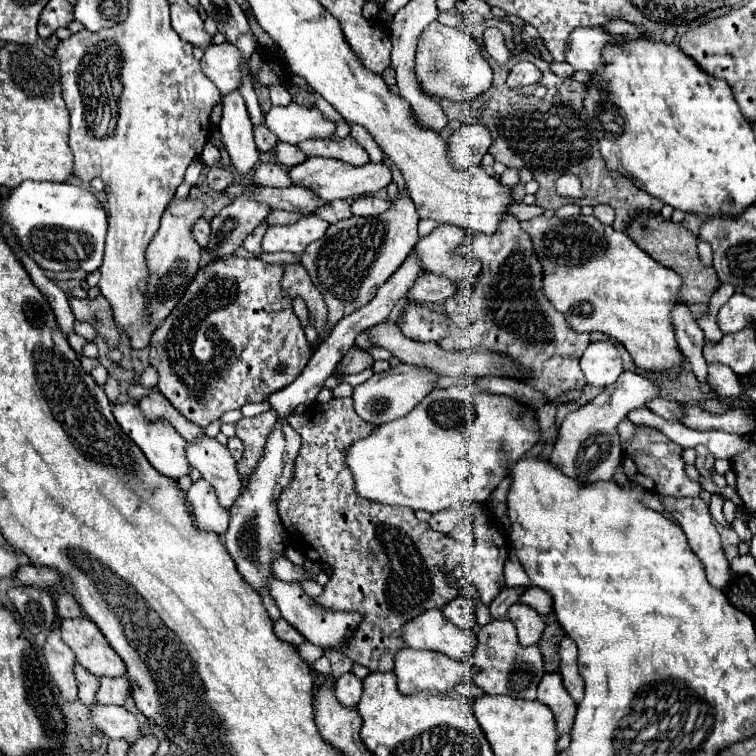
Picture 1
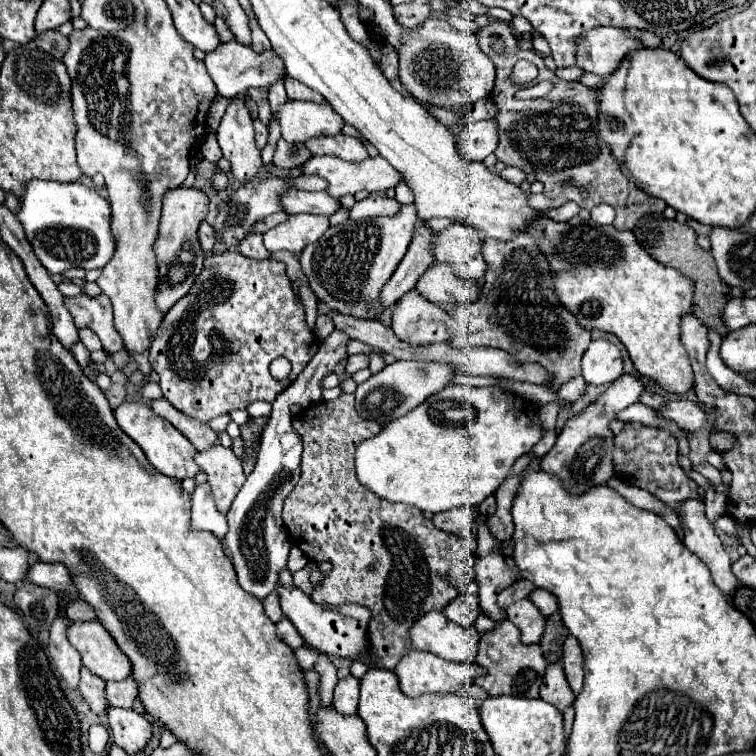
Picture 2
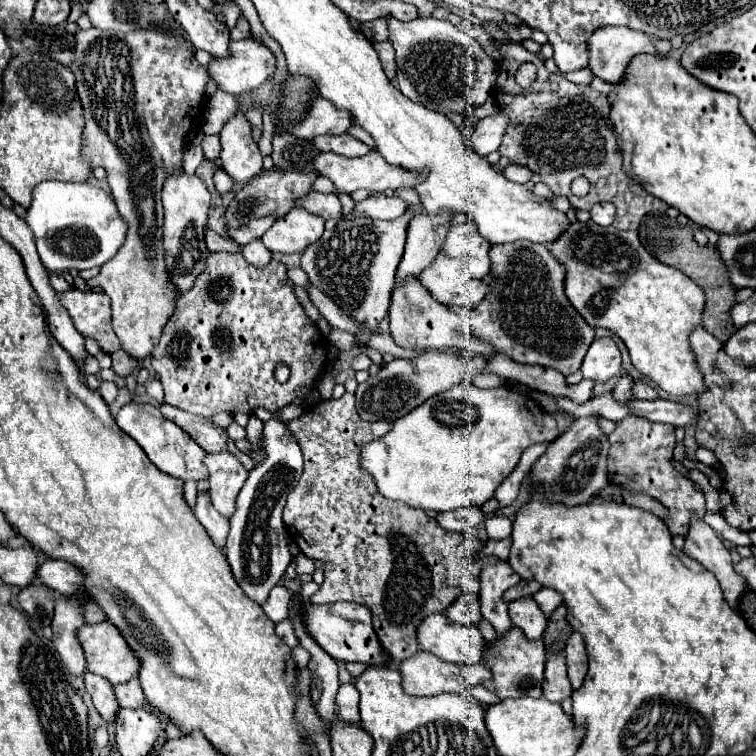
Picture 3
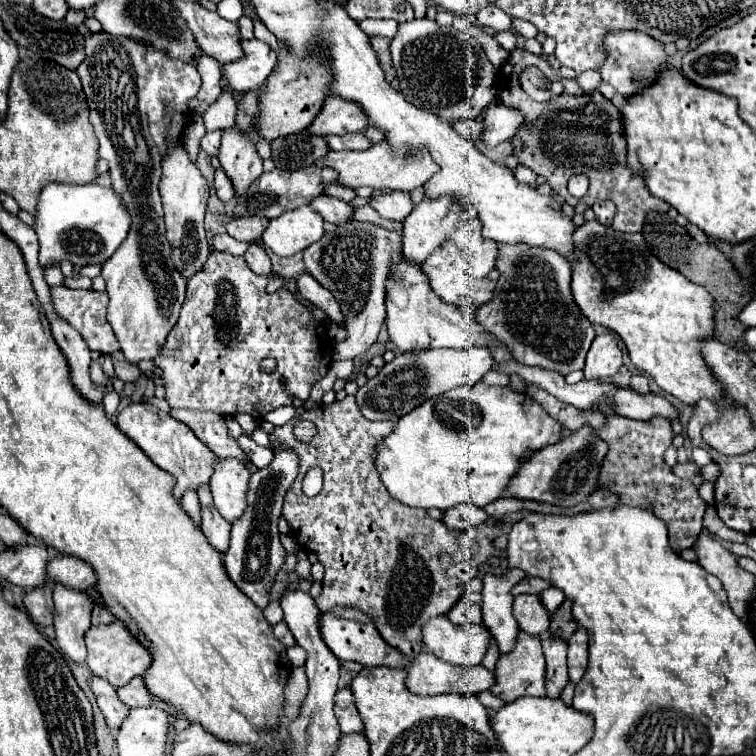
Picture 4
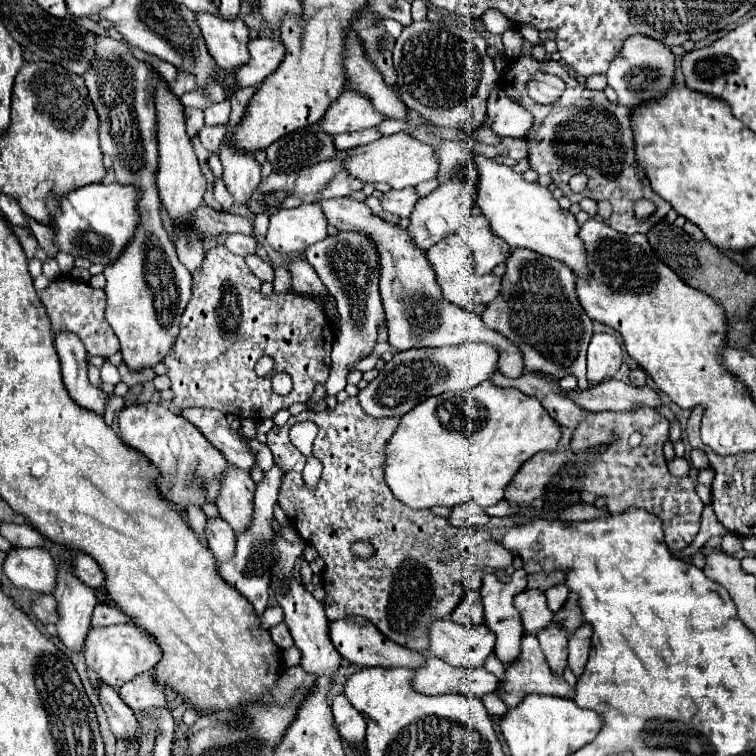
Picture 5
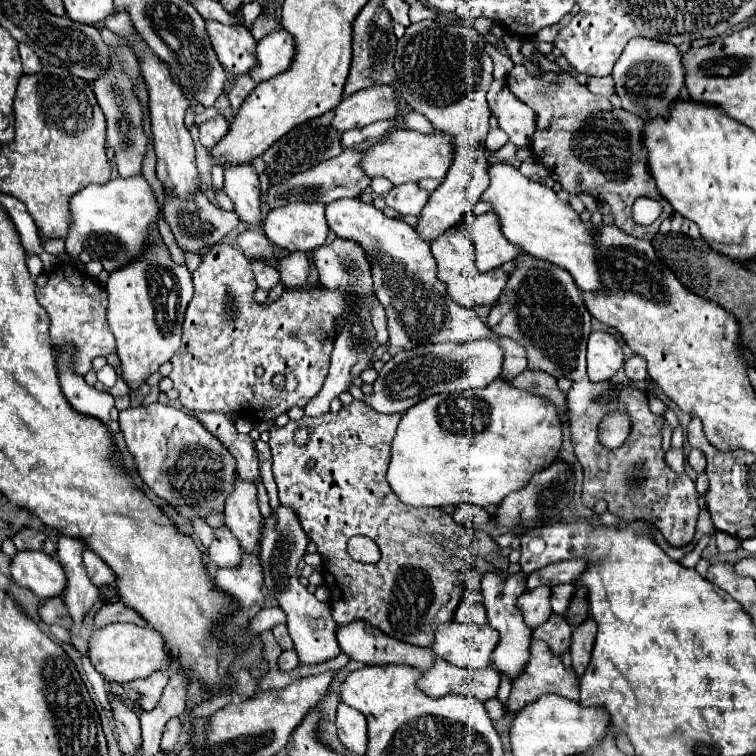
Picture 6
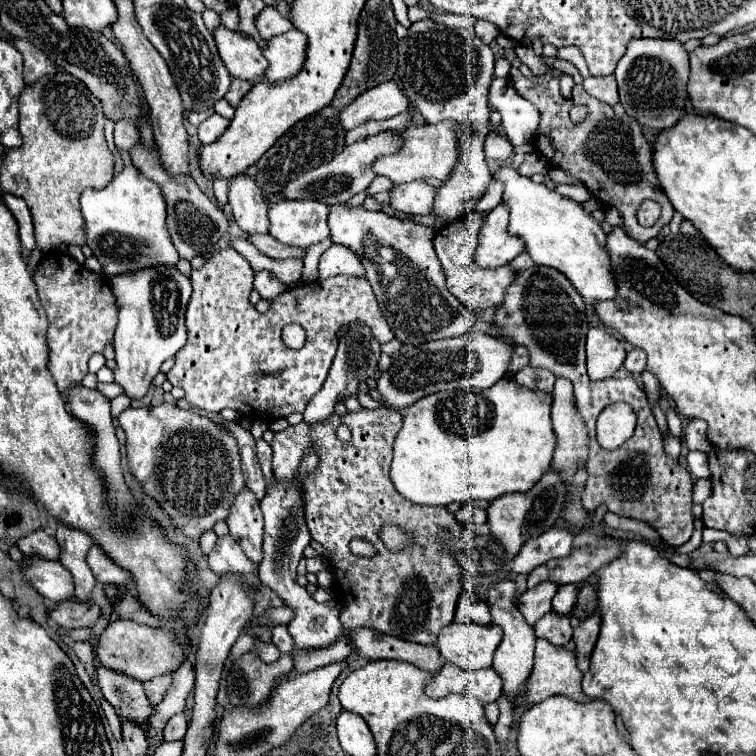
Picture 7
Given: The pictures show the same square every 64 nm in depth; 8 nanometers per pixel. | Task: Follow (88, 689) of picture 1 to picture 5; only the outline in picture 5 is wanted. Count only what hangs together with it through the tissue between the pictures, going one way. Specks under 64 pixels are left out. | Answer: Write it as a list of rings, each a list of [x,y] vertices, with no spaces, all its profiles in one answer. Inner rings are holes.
[[[106,684],[100,686],[100,704],[102,708],[106,710],[108,714],[108,722],[110,722],[110,728],[114,732],[114,736],[118,740],[128,740],[128,738],[134,738],[136,736],[136,730],[138,730],[138,722],[136,722],[136,714],[132,712],[132,708],[128,708],[118,692]]]

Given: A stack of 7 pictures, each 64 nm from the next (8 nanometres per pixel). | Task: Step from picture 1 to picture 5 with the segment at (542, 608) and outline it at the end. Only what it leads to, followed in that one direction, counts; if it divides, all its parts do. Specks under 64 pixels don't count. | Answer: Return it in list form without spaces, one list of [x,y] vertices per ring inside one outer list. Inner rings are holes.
[[[560,584],[560,586],[552,586],[552,588],[546,592],[546,598],[548,598],[548,608],[550,608],[552,612],[558,612],[558,610],[562,608],[562,604],[566,602],[568,592],[570,592],[570,590],[568,590],[564,584]]]

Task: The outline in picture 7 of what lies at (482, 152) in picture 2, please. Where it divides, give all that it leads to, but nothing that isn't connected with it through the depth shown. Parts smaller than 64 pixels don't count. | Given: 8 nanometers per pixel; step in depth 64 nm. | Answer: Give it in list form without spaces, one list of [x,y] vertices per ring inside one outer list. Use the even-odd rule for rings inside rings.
[[[510,76],[492,80],[488,100],[502,114],[502,126],[512,146],[522,146],[536,138],[540,110],[518,94]]]

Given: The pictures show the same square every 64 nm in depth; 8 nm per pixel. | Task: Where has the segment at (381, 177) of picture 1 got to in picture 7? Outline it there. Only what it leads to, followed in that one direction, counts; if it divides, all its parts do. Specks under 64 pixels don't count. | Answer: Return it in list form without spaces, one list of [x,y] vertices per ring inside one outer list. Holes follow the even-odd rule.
[[[446,120],[438,124],[410,126],[402,132],[402,138],[404,138],[404,148],[400,148],[392,156],[382,156],[380,160],[376,160],[374,172],[390,178],[394,184],[406,184],[406,182],[422,180],[422,178],[446,180],[452,174],[452,168],[460,156],[460,146],[456,140],[458,138],[456,124]]]

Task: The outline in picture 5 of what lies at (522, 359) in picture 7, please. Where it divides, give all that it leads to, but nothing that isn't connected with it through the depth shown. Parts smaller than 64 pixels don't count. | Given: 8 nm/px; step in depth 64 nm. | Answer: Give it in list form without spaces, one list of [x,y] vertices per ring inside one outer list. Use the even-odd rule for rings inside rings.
[[[332,198],[320,202],[328,222],[340,232],[362,232],[366,234],[380,258],[380,298],[388,322],[388,342],[396,350],[410,350],[422,346],[456,346],[466,342],[488,342],[500,352],[500,372],[506,378],[518,378],[524,372],[522,352],[514,342],[498,332],[486,328],[480,316],[466,312],[464,308],[444,300],[442,290],[436,282],[436,272],[426,258],[426,252],[412,244],[406,228],[390,224],[376,216],[364,202],[352,198]]]

